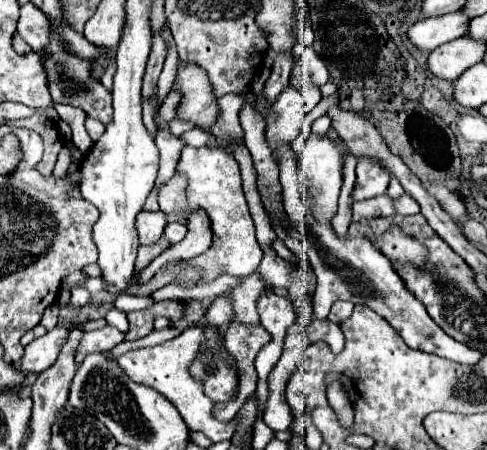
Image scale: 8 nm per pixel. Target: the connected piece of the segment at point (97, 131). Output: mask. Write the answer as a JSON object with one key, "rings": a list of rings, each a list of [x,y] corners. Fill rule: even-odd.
{"rings":[[[93,118],[85,120],[85,128],[87,128],[87,132],[89,132],[93,142],[97,142],[103,136],[103,132],[105,132],[105,126],[99,120],[93,120]]]}

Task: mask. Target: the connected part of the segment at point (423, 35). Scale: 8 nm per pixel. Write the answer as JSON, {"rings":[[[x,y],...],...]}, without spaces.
{"rings":[[[457,10],[455,14],[443,14],[419,20],[409,28],[407,36],[421,50],[435,50],[445,42],[465,36],[469,30],[469,22],[471,18],[463,10]]]}

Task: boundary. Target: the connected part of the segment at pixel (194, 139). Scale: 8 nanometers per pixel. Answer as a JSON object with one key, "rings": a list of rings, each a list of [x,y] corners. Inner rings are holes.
{"rings":[[[193,128],[193,130],[189,130],[189,132],[185,132],[183,136],[181,136],[181,140],[185,142],[185,144],[189,144],[189,146],[205,146],[207,144],[207,134],[205,132],[201,132],[199,128]]]}

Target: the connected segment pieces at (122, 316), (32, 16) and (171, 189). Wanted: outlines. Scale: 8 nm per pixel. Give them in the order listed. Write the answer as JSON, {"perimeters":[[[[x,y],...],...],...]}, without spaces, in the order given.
{"perimeters":[[[[117,308],[107,310],[105,320],[107,320],[111,326],[119,328],[121,332],[127,332],[127,328],[129,328],[129,326],[127,326],[127,314],[125,314],[125,312],[121,312],[121,310],[117,310]]],[[[27,2],[23,8],[21,8],[21,18],[17,22],[17,32],[29,42],[29,46],[35,50],[35,54],[41,54],[43,56],[43,50],[47,50],[45,46],[49,46],[49,20],[47,16],[35,8],[33,2]]],[[[171,178],[159,188],[159,206],[163,212],[171,214],[173,210],[185,210],[183,202],[183,178]]]]}

